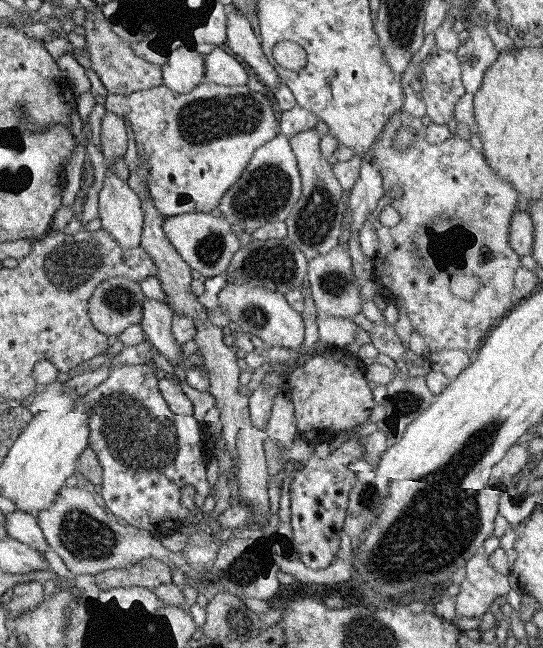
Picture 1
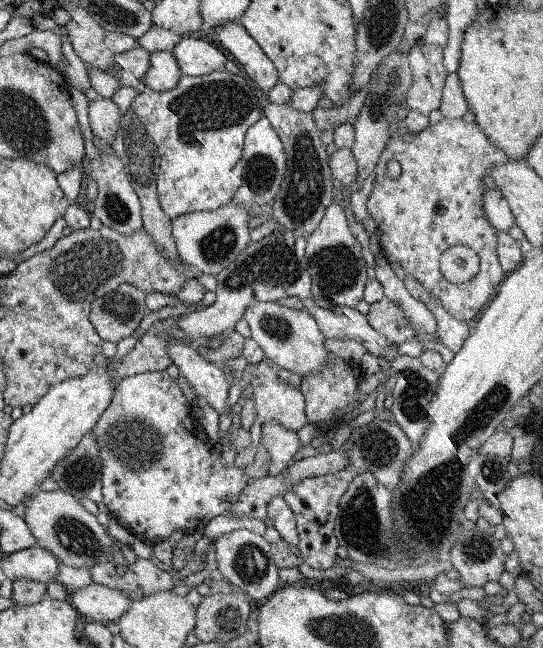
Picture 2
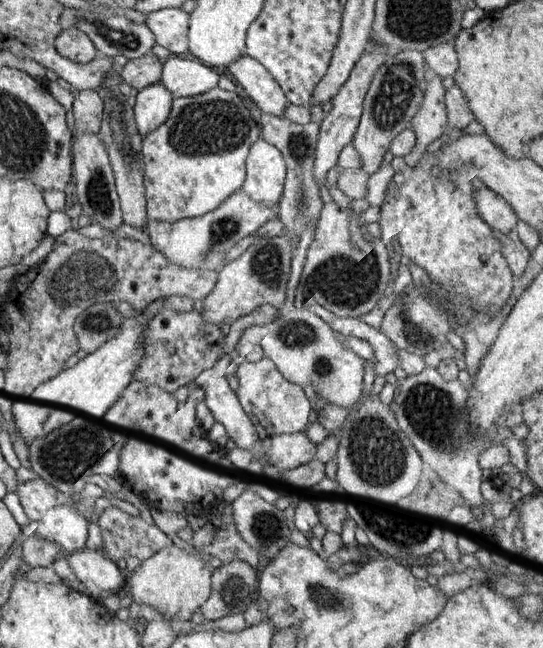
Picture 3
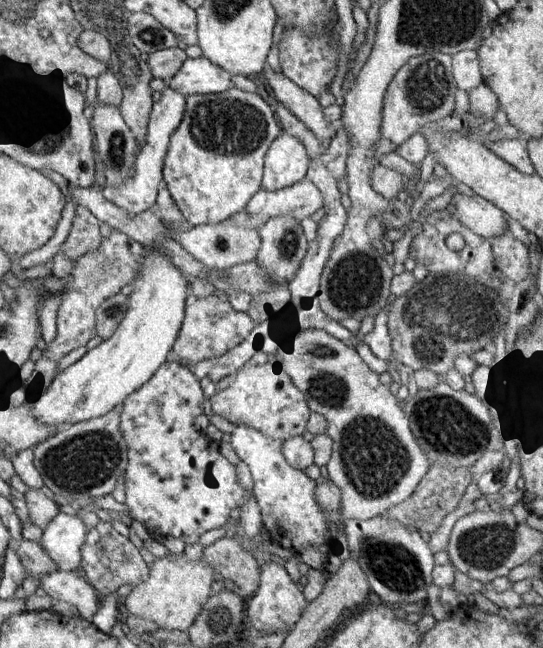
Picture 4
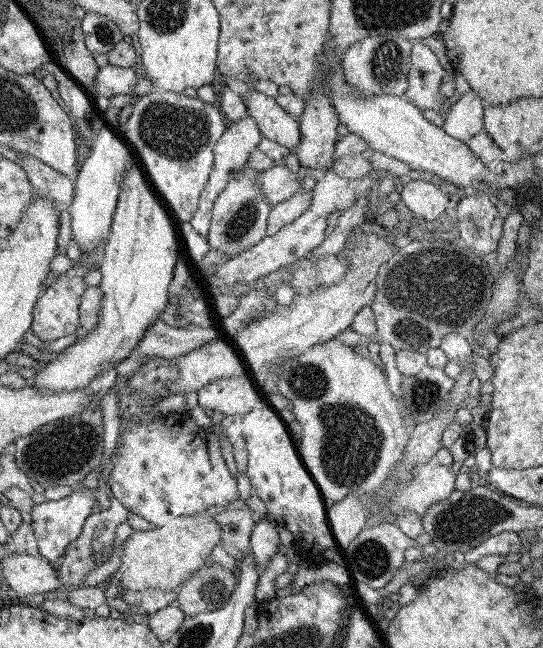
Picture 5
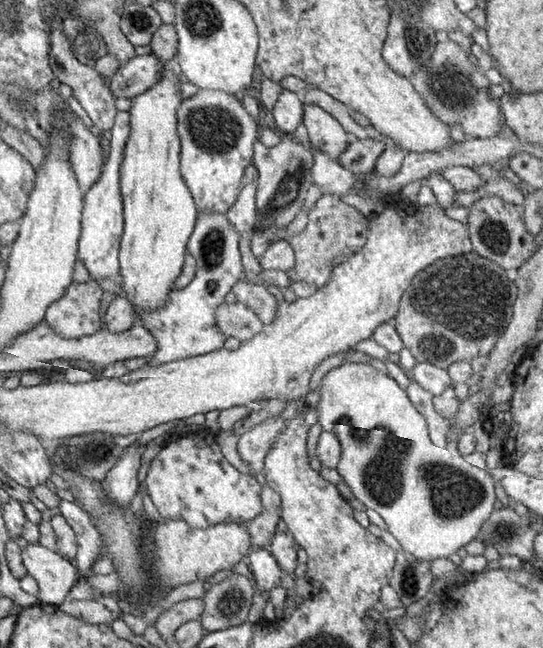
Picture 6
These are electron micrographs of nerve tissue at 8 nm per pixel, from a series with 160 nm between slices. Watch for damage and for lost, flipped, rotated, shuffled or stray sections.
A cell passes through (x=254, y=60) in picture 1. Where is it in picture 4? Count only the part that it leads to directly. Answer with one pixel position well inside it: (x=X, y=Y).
(x=305, y=105)

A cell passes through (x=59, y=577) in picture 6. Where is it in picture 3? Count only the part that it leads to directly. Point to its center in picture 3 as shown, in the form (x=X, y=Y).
(x=102, y=576)

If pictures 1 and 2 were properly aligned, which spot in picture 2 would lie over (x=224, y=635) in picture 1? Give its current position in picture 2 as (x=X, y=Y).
(x=219, y=635)

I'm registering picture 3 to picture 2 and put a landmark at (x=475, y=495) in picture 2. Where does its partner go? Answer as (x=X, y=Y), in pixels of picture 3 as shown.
(x=471, y=499)

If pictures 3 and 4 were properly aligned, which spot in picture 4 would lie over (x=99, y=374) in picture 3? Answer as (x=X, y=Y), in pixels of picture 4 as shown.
(x=116, y=360)

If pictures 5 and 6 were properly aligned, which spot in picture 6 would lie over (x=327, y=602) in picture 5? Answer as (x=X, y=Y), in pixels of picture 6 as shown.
(x=340, y=625)

